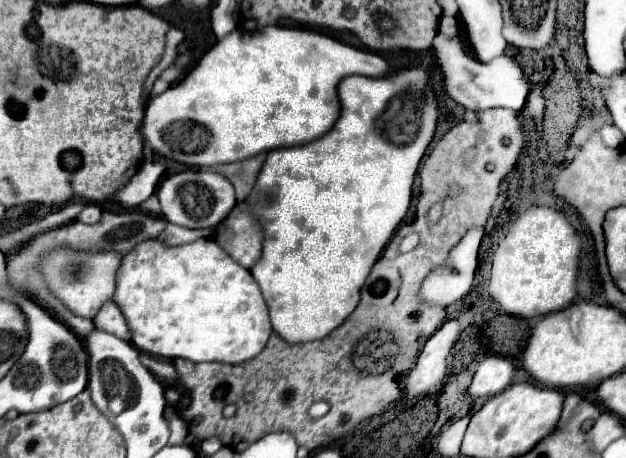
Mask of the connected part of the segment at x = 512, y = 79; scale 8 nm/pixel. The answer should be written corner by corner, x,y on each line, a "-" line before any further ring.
437,34
433,40
433,50
439,62
439,68
445,76
445,92
459,102
465,108
471,108
473,112
485,110
485,108
511,108
511,110
521,110
529,92
531,92
531,78
525,74
523,66
515,60
515,56
499,56
499,60
493,60
489,64
483,64
463,52
461,40
459,38
447,38
443,34

